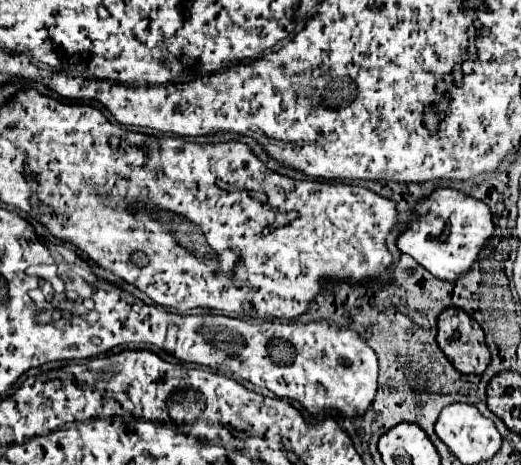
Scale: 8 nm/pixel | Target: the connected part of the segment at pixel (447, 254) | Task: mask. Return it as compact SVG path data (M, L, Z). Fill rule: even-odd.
M438 187L428 197L420 199L412 211L418 213L418 217L414 217L396 239L398 249L416 259L434 277L448 281L464 275L472 267L482 245L492 237L494 231L488 205L450 187Z

